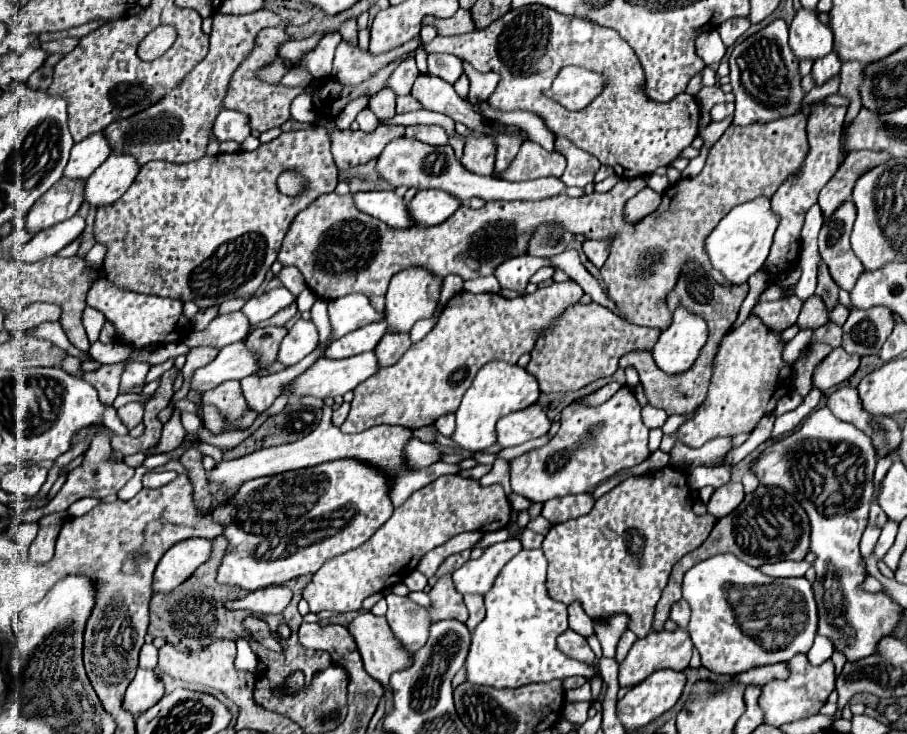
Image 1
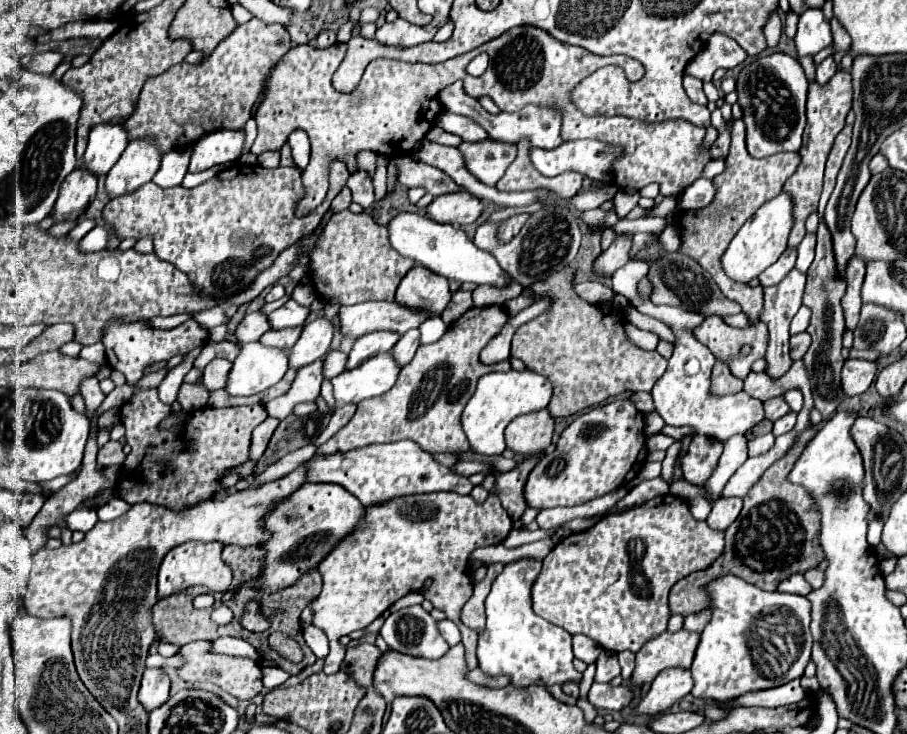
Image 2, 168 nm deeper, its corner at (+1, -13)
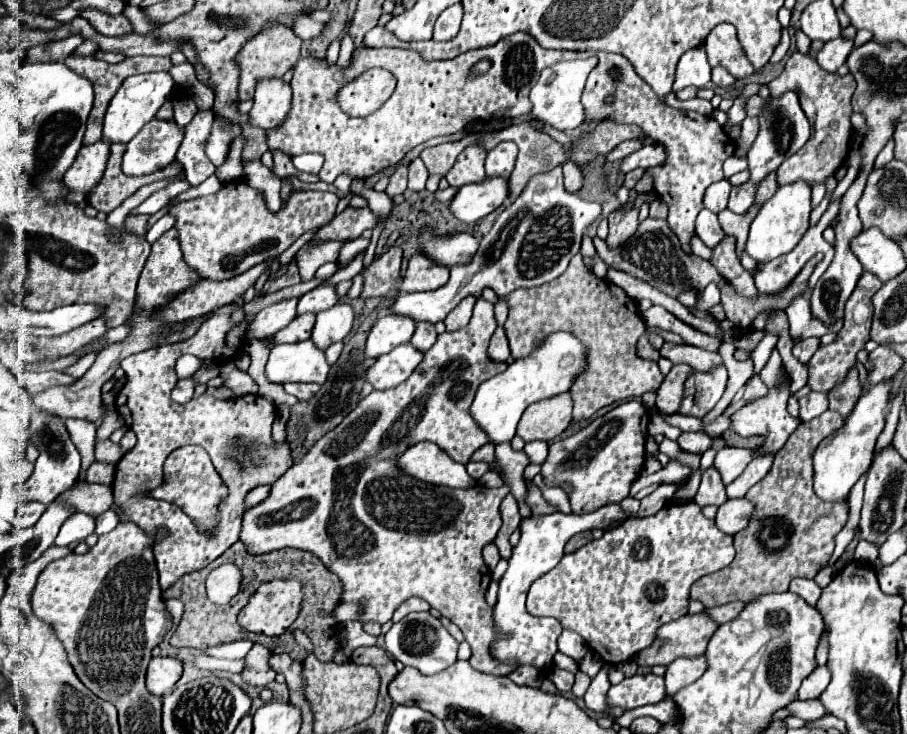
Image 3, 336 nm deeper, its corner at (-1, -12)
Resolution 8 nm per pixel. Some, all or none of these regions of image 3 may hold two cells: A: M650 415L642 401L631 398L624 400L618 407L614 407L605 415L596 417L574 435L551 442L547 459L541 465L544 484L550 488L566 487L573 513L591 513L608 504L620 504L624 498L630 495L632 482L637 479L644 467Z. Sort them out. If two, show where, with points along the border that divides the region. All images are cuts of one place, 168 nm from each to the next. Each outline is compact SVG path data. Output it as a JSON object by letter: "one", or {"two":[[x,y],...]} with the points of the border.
{"A":"one"}

